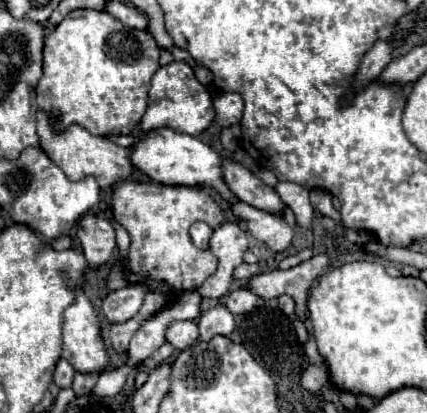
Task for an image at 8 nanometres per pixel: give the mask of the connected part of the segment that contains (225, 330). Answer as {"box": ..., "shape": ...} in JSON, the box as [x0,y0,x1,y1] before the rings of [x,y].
{"box":[199,306,235,342],"shape":[[[215,306],[201,314],[199,334],[202,341],[209,342],[217,334],[229,336],[233,330],[235,330],[235,320],[225,306]]]}

